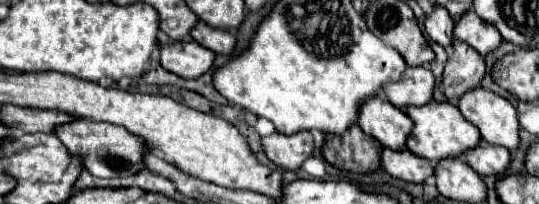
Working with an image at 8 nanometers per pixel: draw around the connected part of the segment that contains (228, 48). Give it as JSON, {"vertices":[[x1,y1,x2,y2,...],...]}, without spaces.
{"vertices":[[198,21,196,29,192,29,190,35,196,43,200,43,206,49,220,53,220,55,232,55,236,49,236,37,230,31,212,29,212,27,204,25,204,21]]}

